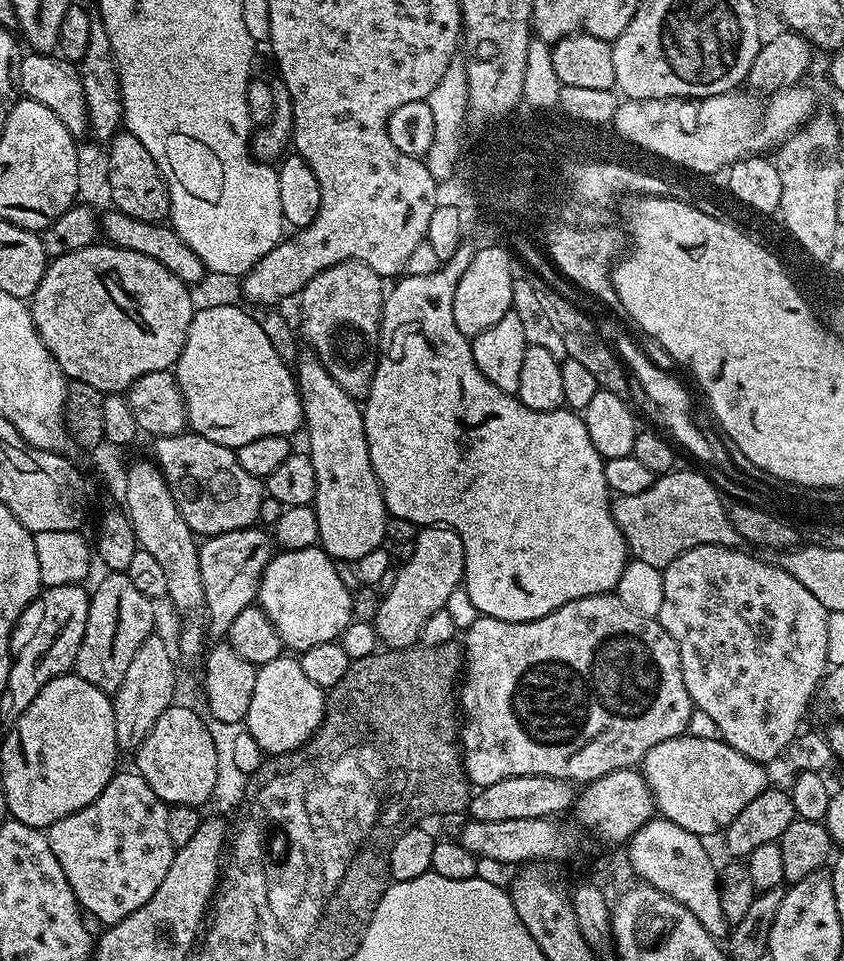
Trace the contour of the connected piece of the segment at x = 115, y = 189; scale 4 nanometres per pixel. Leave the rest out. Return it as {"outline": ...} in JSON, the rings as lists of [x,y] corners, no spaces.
{"outline":[[[121,130],[107,141],[108,148],[108,196],[112,199],[111,207],[122,214],[130,214],[130,218],[138,218],[138,222],[158,224],[168,220],[168,188],[164,185],[164,175],[158,170],[154,158],[150,158],[150,150],[134,138],[126,130]]]}

